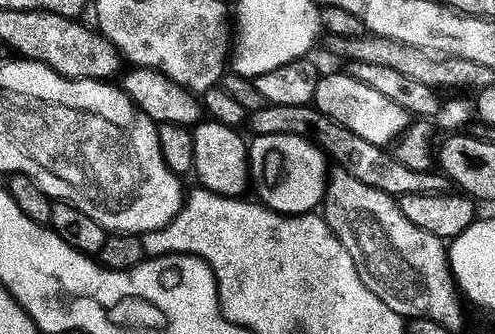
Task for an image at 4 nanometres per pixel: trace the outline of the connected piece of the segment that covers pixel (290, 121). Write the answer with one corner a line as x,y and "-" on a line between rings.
268,104
266,108
250,113
247,120
247,126
250,126
252,135
255,136
272,136
273,134
289,134
313,141
319,145
332,161
339,163
338,167
350,174
353,178
357,178
357,182
365,182
365,186
373,186
373,190
381,190
381,194
389,194
396,198
408,196
409,194
429,194
430,196
446,196
452,191
453,185
448,176
440,174
438,171
432,170
422,172
421,170
409,170
409,166
405,166
395,157
387,148
378,148
373,146
373,142
365,142
365,138
357,138
357,134
353,134
353,130
349,130
345,126
341,126
335,120
331,120
328,116
323,115
318,108
306,104
305,106
277,106
276,104

